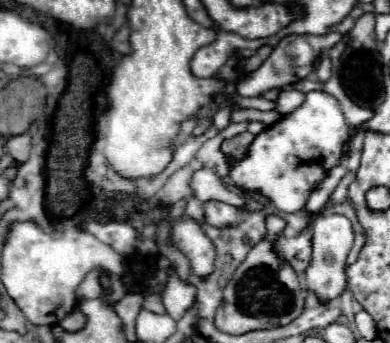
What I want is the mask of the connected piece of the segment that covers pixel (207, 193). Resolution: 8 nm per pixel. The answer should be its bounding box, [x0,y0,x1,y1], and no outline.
[190,168,248,208]

